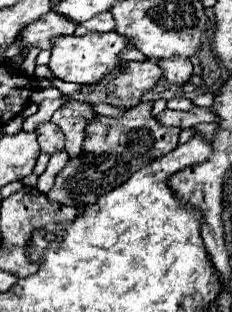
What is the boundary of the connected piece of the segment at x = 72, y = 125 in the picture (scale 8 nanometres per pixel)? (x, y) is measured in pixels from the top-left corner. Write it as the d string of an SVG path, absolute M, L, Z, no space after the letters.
M76 99L66 101L54 115L52 115L52 123L56 123L62 133L66 135L66 153L70 157L76 157L82 149L84 143L84 129L86 129L86 121L90 121L94 115L92 107L88 103L80 103Z

